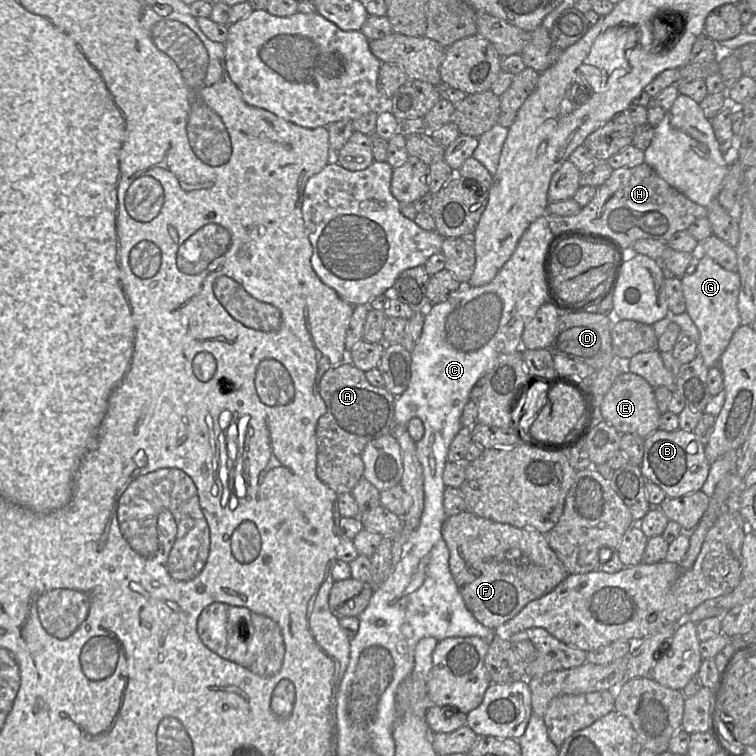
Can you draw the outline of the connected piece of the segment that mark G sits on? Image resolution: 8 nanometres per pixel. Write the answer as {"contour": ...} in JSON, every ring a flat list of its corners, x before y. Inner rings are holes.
{"contour":[[703,255,695,271,681,278,681,285,686,302,686,313,689,314,700,333,697,344,698,355,710,369,717,366,733,333,741,325,738,311,740,276,738,272,728,271,709,256]]}

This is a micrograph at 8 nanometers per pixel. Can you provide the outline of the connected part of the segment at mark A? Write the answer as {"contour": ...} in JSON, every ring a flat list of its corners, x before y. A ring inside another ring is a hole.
{"contour":[[350,361,328,369,319,382,319,393,326,405,326,413,316,427,316,473,318,478,339,494,350,493,363,478,362,453,366,445,395,427,396,396,384,387,371,385,365,372]]}

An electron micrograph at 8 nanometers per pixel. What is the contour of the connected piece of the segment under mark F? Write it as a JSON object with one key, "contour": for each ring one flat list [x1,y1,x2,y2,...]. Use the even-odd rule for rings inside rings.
{"contour":[[470,512,448,516,441,534,449,550,449,569,466,608,483,626,495,630,515,617,529,602,551,592,569,573,548,545,546,536,535,529,517,528,479,517]]}

